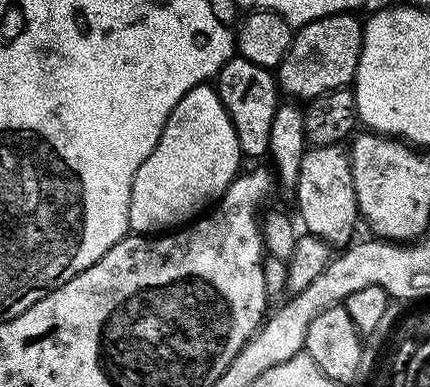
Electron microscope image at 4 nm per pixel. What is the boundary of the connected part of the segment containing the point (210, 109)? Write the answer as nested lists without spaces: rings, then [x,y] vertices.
[[[209,84],[191,88],[191,92],[187,92],[183,100],[179,100],[179,104],[175,104],[155,148],[147,156],[147,160],[139,164],[139,172],[135,172],[129,201],[130,231],[134,234],[157,236],[192,223],[202,211],[212,207],[220,199],[242,169],[241,162],[243,163],[243,155],[235,136],[235,128],[216,89]]]

